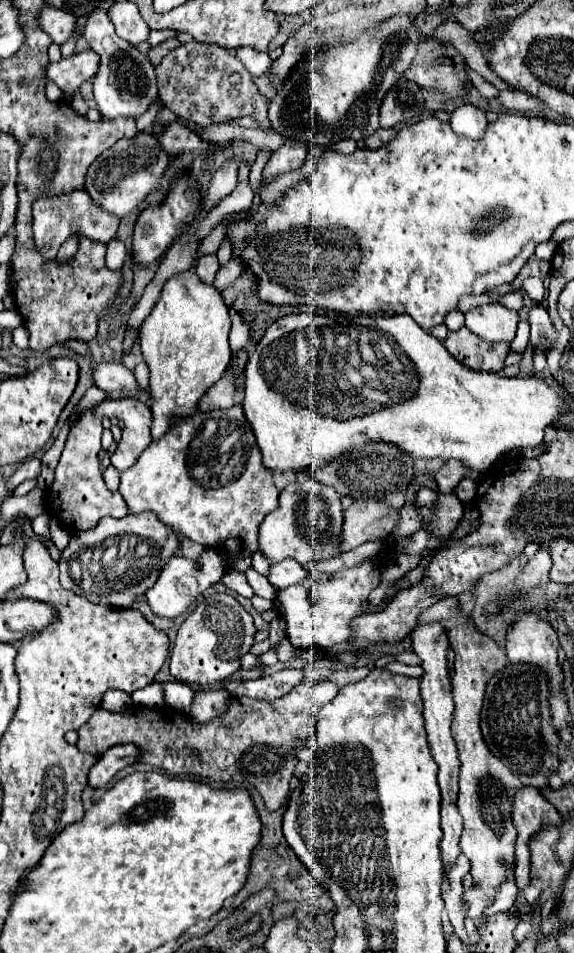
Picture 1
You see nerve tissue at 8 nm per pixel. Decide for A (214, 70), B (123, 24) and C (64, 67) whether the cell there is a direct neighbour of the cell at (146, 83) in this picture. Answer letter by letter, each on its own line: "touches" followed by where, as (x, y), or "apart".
A: touches (157, 83)
B: touches (117, 32)
C: touches (98, 60)

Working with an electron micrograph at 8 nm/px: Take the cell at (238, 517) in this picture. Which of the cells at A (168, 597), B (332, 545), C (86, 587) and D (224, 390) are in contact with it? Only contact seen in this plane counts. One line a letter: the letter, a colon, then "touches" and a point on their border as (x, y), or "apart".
A: touches (213, 549)
B: touches (264, 518)
C: touches (158, 519)
D: touches (217, 408)

